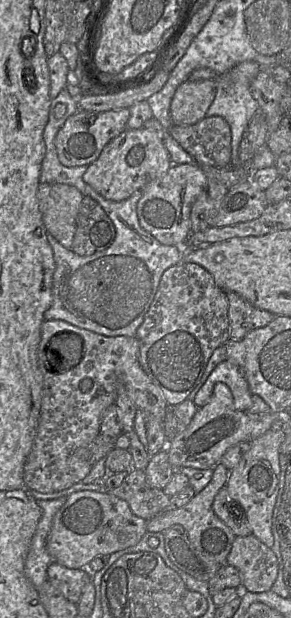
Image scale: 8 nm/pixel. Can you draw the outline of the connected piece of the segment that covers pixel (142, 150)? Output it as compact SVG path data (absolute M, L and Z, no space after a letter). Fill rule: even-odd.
M144 127L126 129L104 147L98 159L88 166L83 180L103 198L119 202L162 177L172 165L170 154L156 131Z

